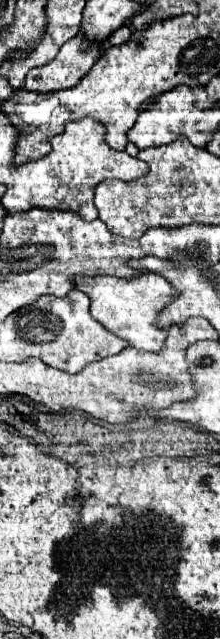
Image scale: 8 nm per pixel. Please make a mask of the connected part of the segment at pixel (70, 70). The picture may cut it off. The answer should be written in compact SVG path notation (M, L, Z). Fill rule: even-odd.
M80 31L60 47L52 63L30 69L24 81L24 89L30 89L32 93L54 93L78 85L92 69L92 65L104 57L106 45L108 39L88 43Z

